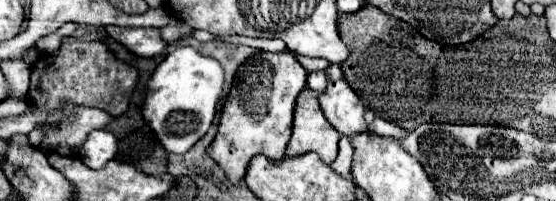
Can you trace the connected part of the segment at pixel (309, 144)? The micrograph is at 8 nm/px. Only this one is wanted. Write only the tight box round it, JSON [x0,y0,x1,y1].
[285,87,341,165]

